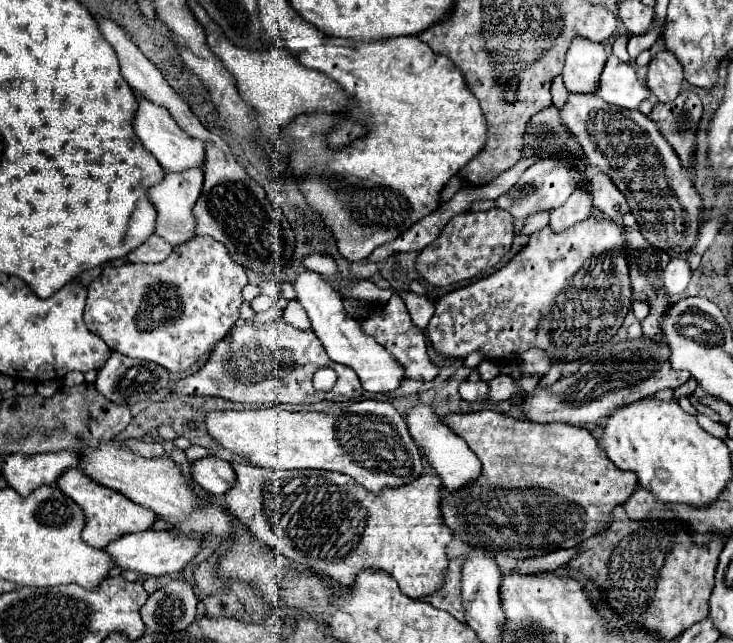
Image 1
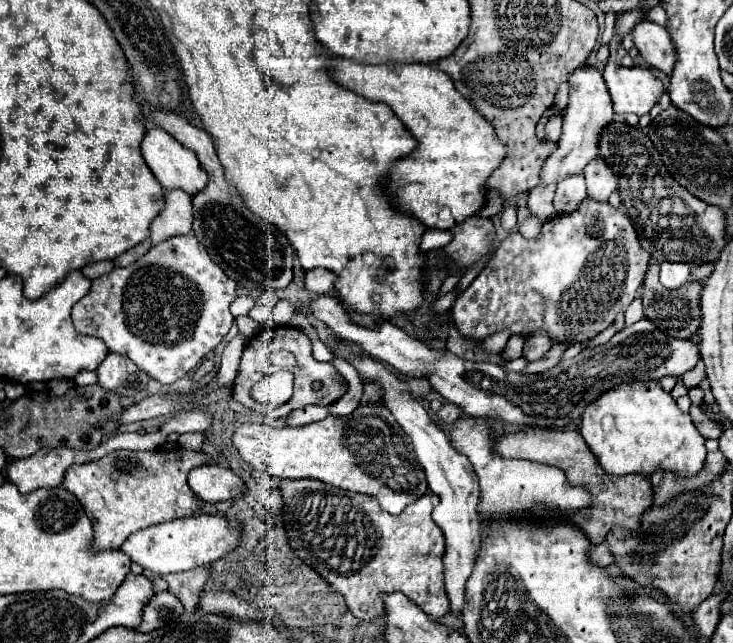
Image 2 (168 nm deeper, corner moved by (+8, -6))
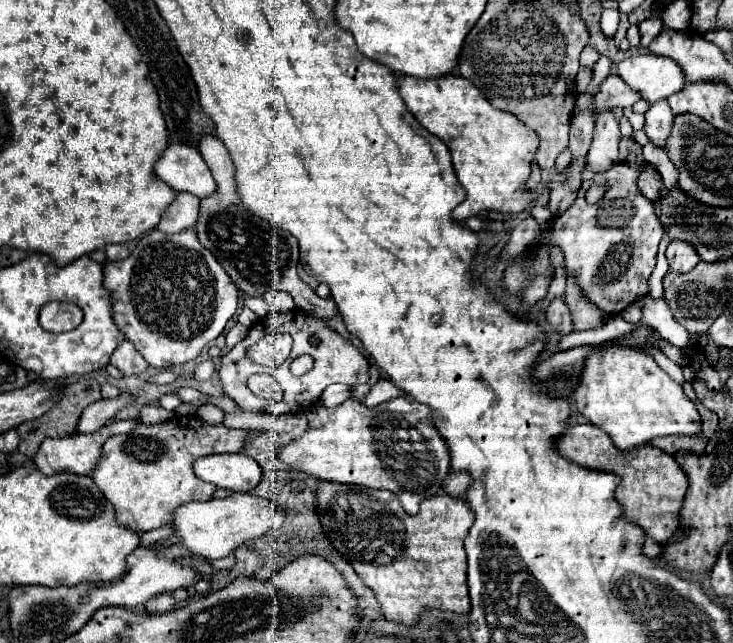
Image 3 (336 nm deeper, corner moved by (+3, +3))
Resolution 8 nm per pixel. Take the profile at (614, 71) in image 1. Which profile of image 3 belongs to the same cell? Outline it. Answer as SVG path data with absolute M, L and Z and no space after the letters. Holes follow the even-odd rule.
M655 54L625 58L617 64L619 76L629 84L647 104L679 92L685 84L681 68L671 60Z

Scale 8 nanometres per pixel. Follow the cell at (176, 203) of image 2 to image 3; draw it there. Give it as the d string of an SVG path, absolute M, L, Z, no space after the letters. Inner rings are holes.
M179 192L175 202L171 202L169 208L161 214L161 222L157 230L165 234L177 234L185 228L191 228L197 222L197 212L199 212L197 196L189 192Z

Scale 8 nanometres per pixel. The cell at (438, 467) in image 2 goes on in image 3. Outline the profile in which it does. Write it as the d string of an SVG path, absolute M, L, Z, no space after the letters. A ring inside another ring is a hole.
M449 470L447 476L445 476L445 480L443 480L443 490L445 490L447 494L451 494L451 496L465 498L469 484L473 484L471 474L461 472L461 470L457 470L457 472L455 472L455 470Z

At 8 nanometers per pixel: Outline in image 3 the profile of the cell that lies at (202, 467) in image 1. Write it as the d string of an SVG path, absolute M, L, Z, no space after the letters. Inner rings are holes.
M243 452L197 458L193 470L199 480L231 492L251 492L261 480L261 468Z

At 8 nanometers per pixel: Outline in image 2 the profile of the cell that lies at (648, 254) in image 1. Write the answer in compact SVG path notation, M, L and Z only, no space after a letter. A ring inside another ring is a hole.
M650 265L646 279L644 279L644 315L648 319L652 319L652 323L658 323L658 327L674 337L680 339L690 339L692 335L698 333L700 329L700 321L702 321L702 311L700 311L700 291L702 291L702 283L700 281L690 281L686 285L682 285L680 289L666 289L660 281L658 281L658 265Z

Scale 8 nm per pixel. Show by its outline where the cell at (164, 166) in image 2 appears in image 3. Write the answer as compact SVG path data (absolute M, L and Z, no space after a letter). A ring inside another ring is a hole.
M169 142L163 150L155 164L155 174L173 190L189 192L197 198L205 198L217 188L199 150L193 150L193 146L177 146L177 142Z

